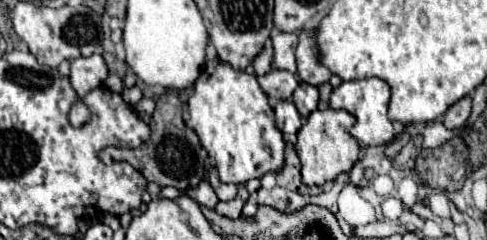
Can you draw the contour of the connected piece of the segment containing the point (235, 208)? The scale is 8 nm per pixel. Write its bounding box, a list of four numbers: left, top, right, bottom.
[215,184,249,218]

